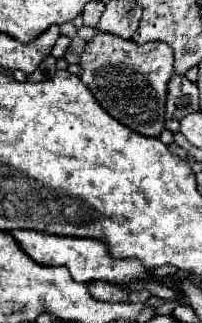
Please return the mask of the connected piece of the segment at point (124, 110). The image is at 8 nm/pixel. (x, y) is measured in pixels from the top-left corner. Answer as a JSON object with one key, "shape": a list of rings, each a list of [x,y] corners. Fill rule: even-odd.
{"shape":[[[99,31],[83,47],[79,67],[79,79],[113,119],[147,137],[161,133],[165,123],[167,81],[173,75],[173,49],[167,43],[151,41],[139,45],[133,39],[119,39],[119,35]]]}

